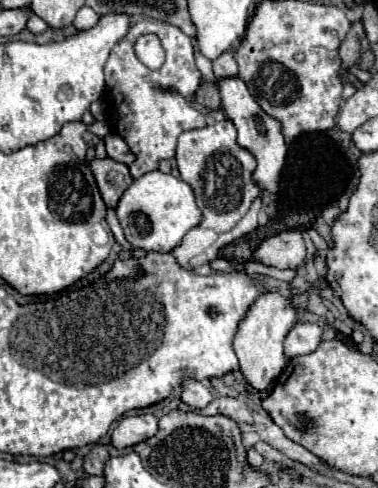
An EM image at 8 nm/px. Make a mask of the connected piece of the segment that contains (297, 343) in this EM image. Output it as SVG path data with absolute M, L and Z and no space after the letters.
M296 323L284 341L284 355L288 359L312 353L322 339L322 327L316 323Z

